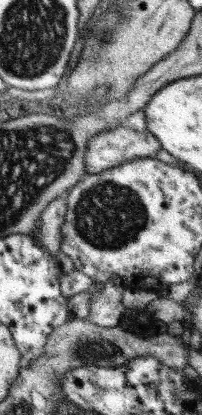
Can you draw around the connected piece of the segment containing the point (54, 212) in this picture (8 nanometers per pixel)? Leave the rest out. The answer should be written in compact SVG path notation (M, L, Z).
M69 192L63 193L63 195L51 201L51 204L42 214L42 226L39 231L41 234L40 246L50 252L52 256L55 251L61 252L61 227L63 227L67 216L68 194Z

